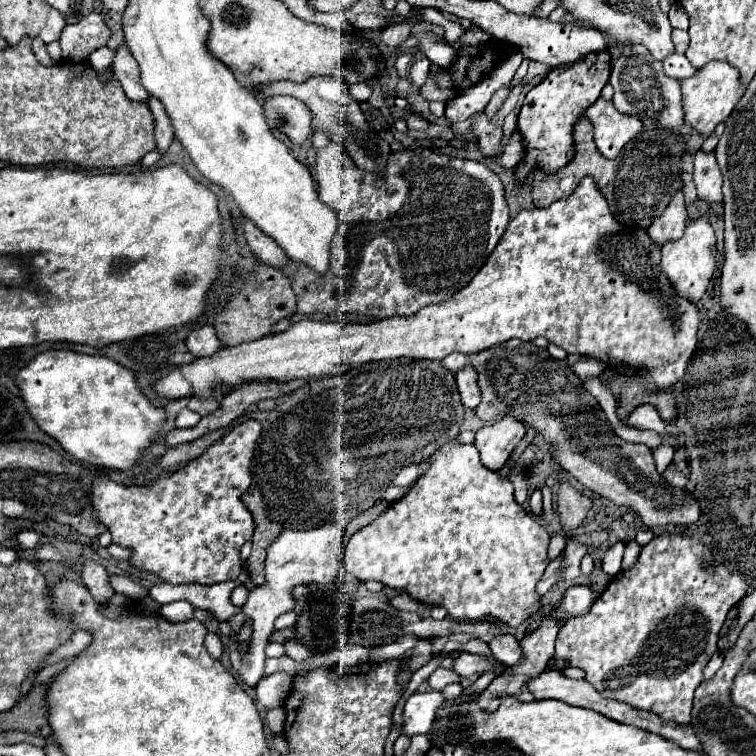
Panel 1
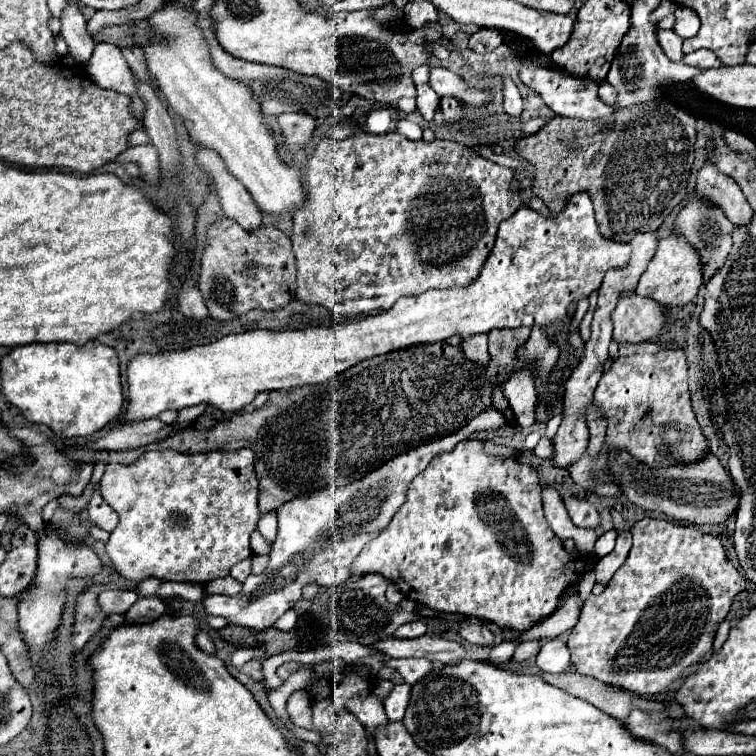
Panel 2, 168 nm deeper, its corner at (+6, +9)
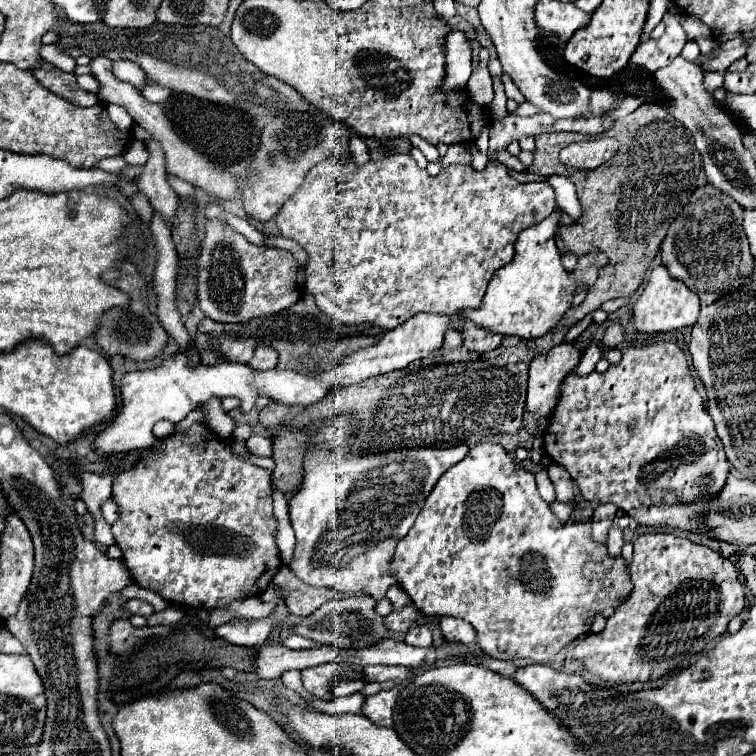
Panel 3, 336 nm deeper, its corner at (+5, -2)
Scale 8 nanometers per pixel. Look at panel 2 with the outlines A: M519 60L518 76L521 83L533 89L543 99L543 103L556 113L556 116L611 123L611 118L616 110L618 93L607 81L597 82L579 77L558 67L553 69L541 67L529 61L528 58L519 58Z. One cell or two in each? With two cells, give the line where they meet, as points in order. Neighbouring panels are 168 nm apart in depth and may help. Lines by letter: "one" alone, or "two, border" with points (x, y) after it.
A: two, border (599, 82), (596, 90), (598, 96), (606, 104), (615, 106)

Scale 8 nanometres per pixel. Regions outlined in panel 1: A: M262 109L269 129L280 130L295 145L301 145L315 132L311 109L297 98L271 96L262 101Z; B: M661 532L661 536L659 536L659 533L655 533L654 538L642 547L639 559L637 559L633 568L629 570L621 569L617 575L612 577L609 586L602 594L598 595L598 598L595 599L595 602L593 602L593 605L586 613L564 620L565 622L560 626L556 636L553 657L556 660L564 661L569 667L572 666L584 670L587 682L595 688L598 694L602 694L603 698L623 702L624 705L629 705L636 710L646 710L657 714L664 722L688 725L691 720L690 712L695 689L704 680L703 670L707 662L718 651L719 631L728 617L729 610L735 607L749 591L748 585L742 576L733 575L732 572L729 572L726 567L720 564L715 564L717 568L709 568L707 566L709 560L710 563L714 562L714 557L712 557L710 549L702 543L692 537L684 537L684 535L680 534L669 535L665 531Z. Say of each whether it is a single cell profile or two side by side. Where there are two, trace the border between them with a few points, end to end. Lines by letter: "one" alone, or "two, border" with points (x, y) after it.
A: one
B: one

